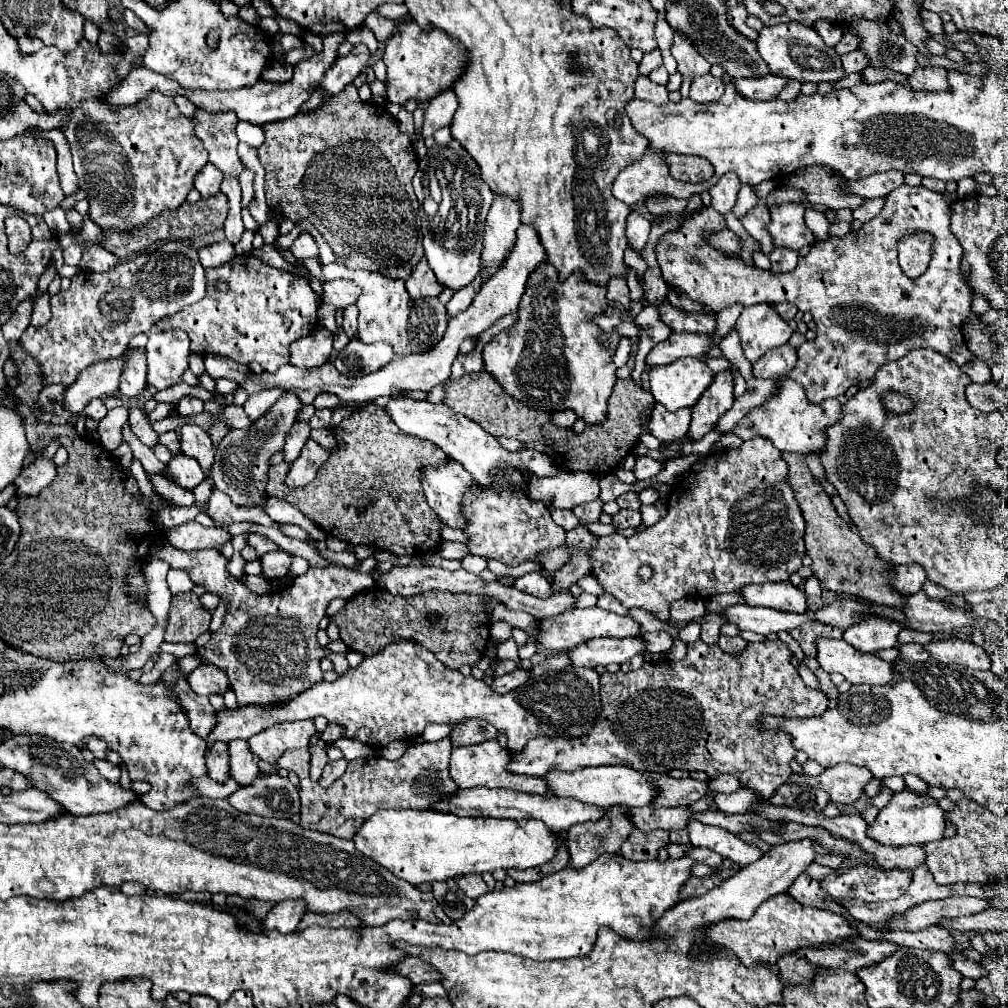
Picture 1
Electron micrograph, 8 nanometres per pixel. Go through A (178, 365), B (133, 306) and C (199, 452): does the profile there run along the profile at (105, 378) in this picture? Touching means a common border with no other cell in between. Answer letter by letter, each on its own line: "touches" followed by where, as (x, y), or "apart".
A: apart
B: touches (95, 362)
C: apart

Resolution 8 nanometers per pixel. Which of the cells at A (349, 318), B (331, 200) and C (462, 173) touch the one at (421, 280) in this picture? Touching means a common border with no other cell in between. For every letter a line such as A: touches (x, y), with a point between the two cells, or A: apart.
A: apart
B: touches (413, 268)
C: touches (433, 271)

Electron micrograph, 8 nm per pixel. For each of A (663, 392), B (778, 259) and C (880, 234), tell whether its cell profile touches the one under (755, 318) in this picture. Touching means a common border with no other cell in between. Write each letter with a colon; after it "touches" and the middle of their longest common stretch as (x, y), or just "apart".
A: apart
B: apart
C: touches (760, 302)

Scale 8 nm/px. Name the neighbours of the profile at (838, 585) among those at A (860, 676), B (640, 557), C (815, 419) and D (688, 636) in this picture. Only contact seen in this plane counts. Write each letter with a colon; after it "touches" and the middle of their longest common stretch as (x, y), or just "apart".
A: apart
B: touches (796, 500)
C: touches (794, 452)
D: apart

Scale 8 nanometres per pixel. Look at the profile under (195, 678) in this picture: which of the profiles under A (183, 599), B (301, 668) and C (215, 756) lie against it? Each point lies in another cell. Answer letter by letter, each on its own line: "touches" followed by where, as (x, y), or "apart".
A: apart
B: touches (224, 672)
C: apart

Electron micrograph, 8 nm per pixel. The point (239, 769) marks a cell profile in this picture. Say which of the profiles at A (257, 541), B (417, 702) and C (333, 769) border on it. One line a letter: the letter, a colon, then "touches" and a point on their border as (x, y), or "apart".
A: apart
B: touches (237, 738)
C: apart

